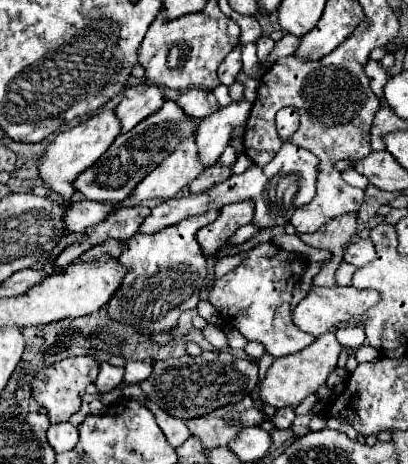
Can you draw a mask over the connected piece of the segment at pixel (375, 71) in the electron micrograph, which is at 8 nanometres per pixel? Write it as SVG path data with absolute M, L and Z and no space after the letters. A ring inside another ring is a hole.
M368 61L368 65L364 67L364 73L370 79L370 89L376 93L380 101L384 101L384 85L388 81L386 71L378 65L378 61Z

